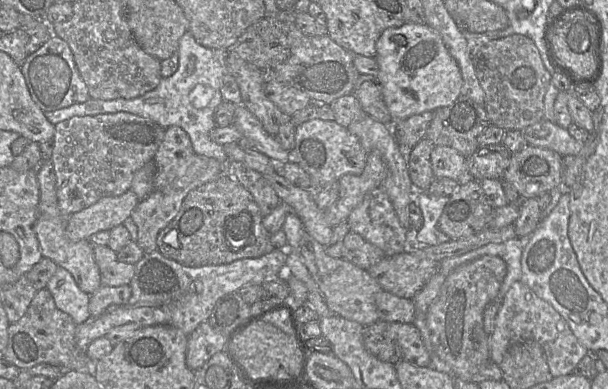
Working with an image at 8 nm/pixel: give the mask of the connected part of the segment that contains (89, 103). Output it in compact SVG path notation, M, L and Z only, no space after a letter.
M187 30L179 40L176 72L170 77L162 77L155 89L133 99L101 100L90 98L86 102L76 103L53 112L44 112L44 114L53 125L75 116L127 112L150 119L164 129L170 126L179 126L189 136L195 154L214 158L225 164L229 159L223 146L211 140L210 131L216 127L214 114L218 105L223 101L221 87L223 78L228 73L227 54L227 50L212 50L200 45Z

